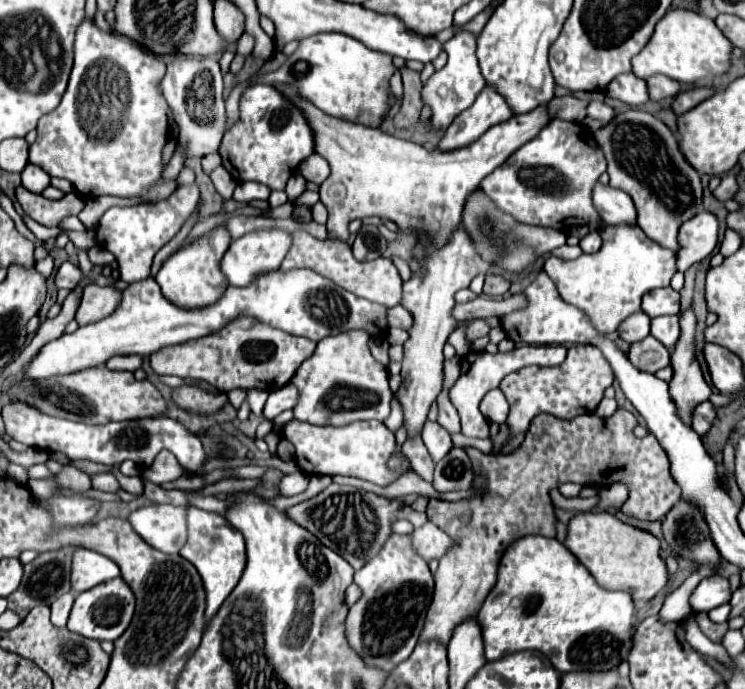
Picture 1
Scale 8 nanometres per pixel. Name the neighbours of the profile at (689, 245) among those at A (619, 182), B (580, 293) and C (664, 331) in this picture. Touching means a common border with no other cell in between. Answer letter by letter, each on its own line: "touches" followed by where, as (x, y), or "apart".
A: touches (679, 227)
B: touches (676, 268)
C: apart

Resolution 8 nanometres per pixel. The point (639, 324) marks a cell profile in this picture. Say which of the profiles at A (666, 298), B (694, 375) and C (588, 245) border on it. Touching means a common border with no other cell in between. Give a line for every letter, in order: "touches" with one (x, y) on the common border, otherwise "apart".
A: touches (645, 313)
B: apart
C: apart

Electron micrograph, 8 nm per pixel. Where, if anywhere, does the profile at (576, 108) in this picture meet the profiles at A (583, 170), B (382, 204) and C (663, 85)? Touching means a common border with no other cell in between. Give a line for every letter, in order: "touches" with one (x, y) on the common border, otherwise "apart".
A: touches (567, 120)
B: touches (548, 110)
C: apart

